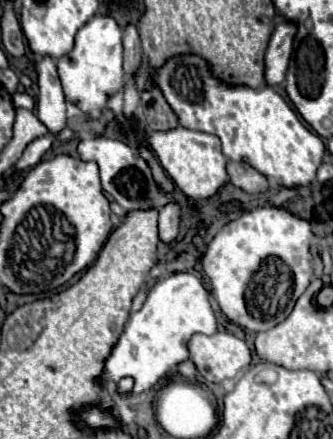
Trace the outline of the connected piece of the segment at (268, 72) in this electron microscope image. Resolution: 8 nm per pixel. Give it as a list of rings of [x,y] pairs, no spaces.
[[[281,21],[269,41],[265,51],[265,85],[281,85],[285,81],[291,49],[293,49],[295,25]]]

